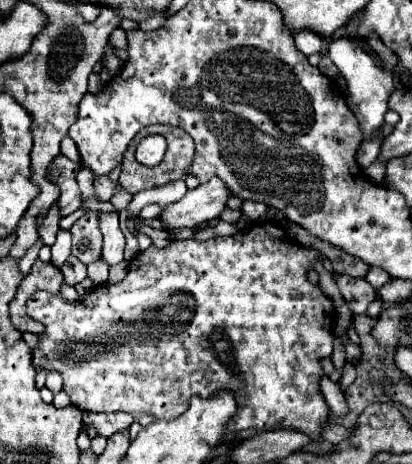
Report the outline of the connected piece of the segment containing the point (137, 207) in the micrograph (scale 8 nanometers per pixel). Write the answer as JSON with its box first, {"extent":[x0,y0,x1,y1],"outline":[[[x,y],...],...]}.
{"extent":[129,179,187,219],"outline":[[[183,179],[179,181],[173,181],[173,183],[167,183],[167,185],[161,185],[161,187],[155,187],[155,189],[147,189],[147,191],[141,191],[137,195],[133,195],[133,201],[129,203],[129,219],[135,219],[137,213],[149,205],[149,203],[157,203],[157,205],[169,205],[169,203],[175,203],[179,201],[183,195],[187,193],[187,185]]]}

